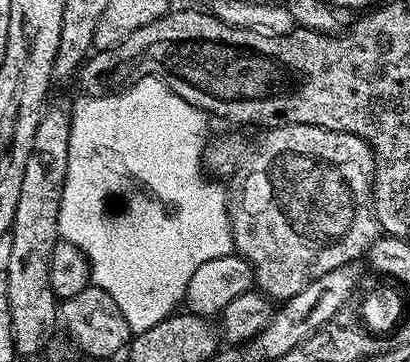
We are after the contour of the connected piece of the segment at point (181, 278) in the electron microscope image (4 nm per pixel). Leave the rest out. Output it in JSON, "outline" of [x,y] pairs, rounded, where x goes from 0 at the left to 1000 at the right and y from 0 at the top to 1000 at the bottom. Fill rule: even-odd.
{"outline":[[[344,213],[339,224],[324,224],[310,246],[249,268],[195,262],[188,271],[185,293],[173,293],[171,301],[176,318],[171,439],[161,461],[161,494],[146,541],[141,638],[154,663],[178,674],[205,699],[222,743],[222,785],[259,804],[259,815],[268,815],[268,826],[278,826],[278,837],[288,837],[288,859],[298,859],[298,881],[307,881],[315,912],[324,923],[366,914],[366,903],[376,903],[376,892],[405,884],[441,851],[454,815],[454,793],[463,782],[463,760],[473,760],[473,749],[483,738],[493,738],[493,727],[502,727],[512,715],[541,715],[571,688],[549,514],[534,497],[510,494],[493,453],[502,420],[502,381],[510,376],[510,326],[495,301],[454,285],[454,273],[437,268],[388,213]]]}

